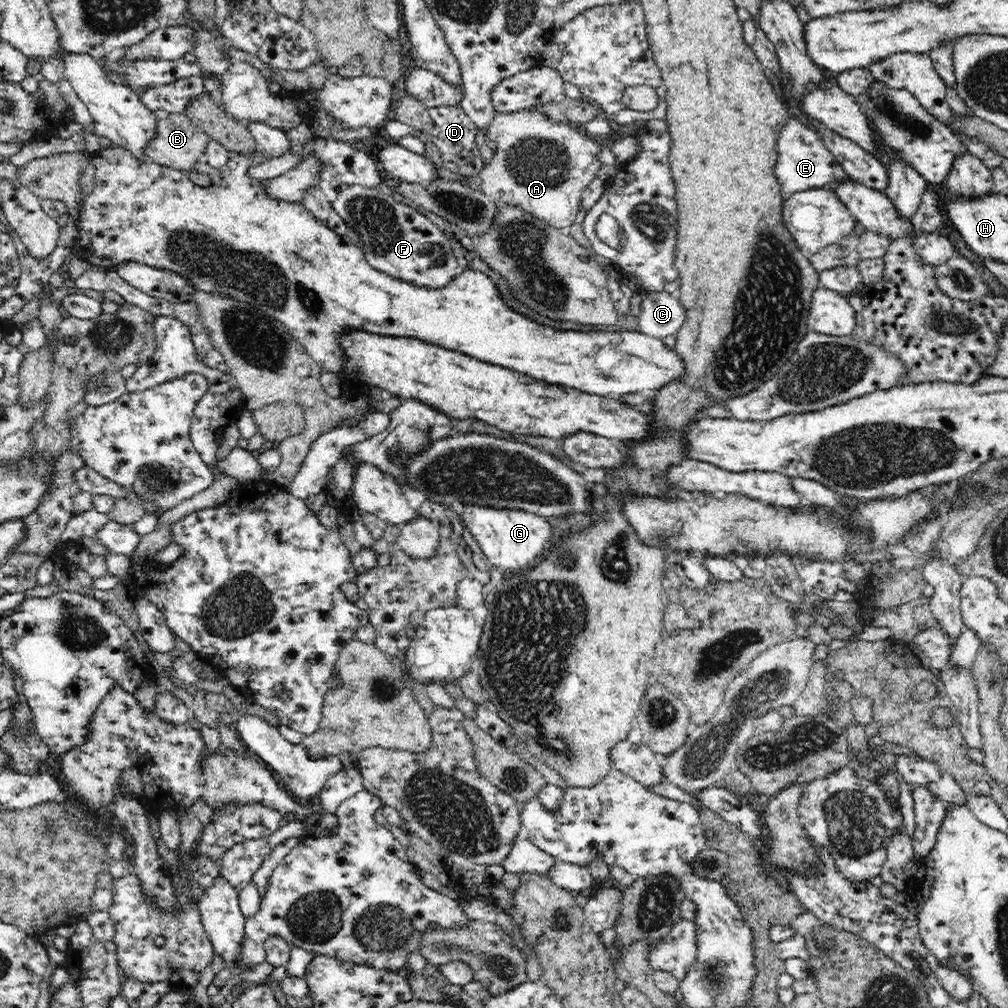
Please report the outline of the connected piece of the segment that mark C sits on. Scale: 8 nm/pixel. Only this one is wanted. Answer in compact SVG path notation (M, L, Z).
M666 291L643 296L641 310L637 330L658 339L677 335L687 321L687 308L681 298Z

